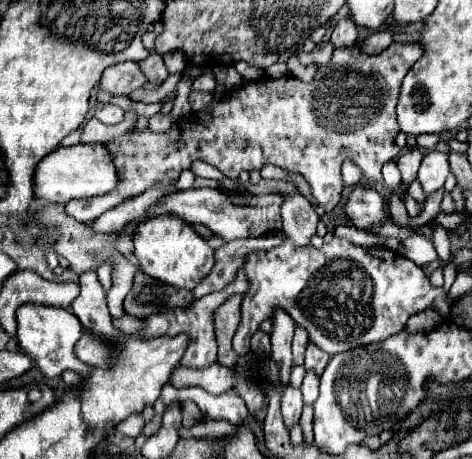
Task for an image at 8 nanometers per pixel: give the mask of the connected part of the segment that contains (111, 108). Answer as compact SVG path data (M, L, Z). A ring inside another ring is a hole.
M97 103L95 105L95 119L99 119L105 125L117 125L123 121L125 111L113 103Z

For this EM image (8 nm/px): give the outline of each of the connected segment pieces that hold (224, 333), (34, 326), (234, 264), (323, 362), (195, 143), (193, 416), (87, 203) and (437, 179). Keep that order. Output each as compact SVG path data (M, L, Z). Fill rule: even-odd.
M231 295L217 311L215 311L215 335L219 345L217 361L221 365L233 368L237 363L237 355L232 348L235 329L241 319L241 295Z
M23 305L17 309L17 345L19 345L19 351L29 355L31 361L35 363L35 367L39 367L39 371L49 379L59 377L65 369L71 369L83 377L89 377L93 367L81 363L75 357L75 343L81 339L81 335L83 335L83 327L77 321L77 315L71 313L69 309L43 307L43 305L39 305L39 307L37 305Z
M283 233L263 235L263 237L249 237L241 241L225 243L223 247L215 249L215 265L211 273L193 289L195 297L203 297L207 293L215 293L225 289L229 283L233 283L235 273L243 265L243 257L253 249L273 249L275 245L283 243Z
M309 341L307 351L305 351L305 369L313 369L317 375L321 375L323 369L327 367L329 359L331 359L329 353L325 353L323 349L317 349L317 345L313 345Z
M355 43L349 49L337 49L333 53L331 65L319 67L311 83L303 83L293 75L285 75L281 79L265 77L249 85L233 87L227 97L223 97L221 101L213 101L207 107L209 111L213 111L213 123L209 127L203 127L195 115L189 115L175 121L171 131L163 135L145 129L141 133L129 131L119 139L107 141L105 145L113 155L113 161L123 163L123 201L147 191L157 181L177 181L179 173L183 169L189 169L191 161L203 159L231 179L237 179L241 171L261 169L265 163L277 165L291 173L299 173L307 179L317 205L321 205L325 211L331 211L339 203L341 191L345 187L341 165L347 159L361 169L363 181L371 185L383 181L381 167L399 155L401 149L395 145L395 135L399 133L395 105L403 77L421 55L421 45L391 43L381 55L369 57L359 53L359 43Z
M183 401L183 427L191 429L193 425L197 425L201 421L201 411L197 407L197 403L193 401Z
M117 191L107 193L103 197L93 197L93 199L73 199L65 205L67 215L75 217L81 223L91 223L105 211L113 209L115 205L121 203L121 195Z
M439 151L427 153L423 157L421 169L417 173L417 179L419 179L421 187L423 187L423 193L425 195L431 195L437 189L441 189L443 183L445 183L445 179L447 179L447 173L449 173L447 155L445 153L439 153Z

